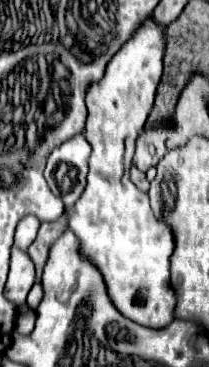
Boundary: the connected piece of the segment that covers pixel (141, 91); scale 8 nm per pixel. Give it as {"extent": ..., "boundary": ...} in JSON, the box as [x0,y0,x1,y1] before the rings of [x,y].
{"extent":[69,18,177,328],"boundary":[[[147,18],[133,36],[121,46],[121,50],[109,60],[105,76],[93,84],[87,92],[87,128],[85,138],[91,144],[91,158],[89,158],[89,176],[87,176],[87,188],[83,196],[77,200],[77,204],[69,210],[69,228],[75,232],[75,236],[81,240],[81,248],[85,248],[85,256],[89,256],[105,276],[105,284],[109,288],[109,296],[113,304],[117,304],[117,310],[147,328],[165,328],[175,318],[175,306],[177,306],[177,294],[171,288],[169,282],[169,258],[175,248],[173,232],[165,222],[159,222],[149,206],[147,192],[141,192],[131,180],[123,164],[125,150],[135,150],[137,132],[147,122],[147,116],[153,106],[155,90],[163,74],[163,54],[165,54],[165,26],[155,22],[153,18]]]}

